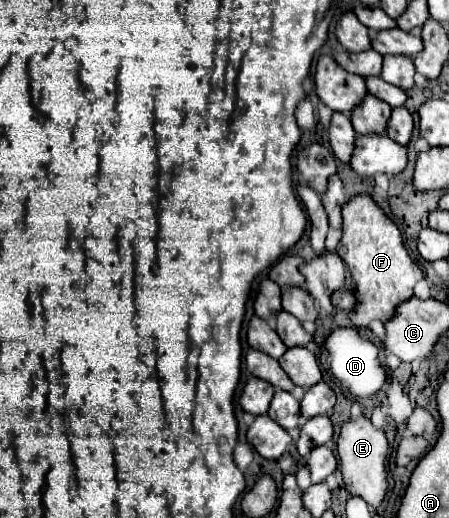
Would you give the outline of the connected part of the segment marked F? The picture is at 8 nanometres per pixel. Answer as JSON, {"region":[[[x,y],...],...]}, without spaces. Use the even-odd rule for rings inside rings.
{"region":[[[368,194],[352,196],[342,208],[342,216],[344,234],[336,252],[346,262],[354,280],[356,306],[350,312],[350,318],[356,328],[368,328],[372,320],[384,324],[388,318],[396,316],[396,308],[402,302],[414,296],[414,286],[424,278],[424,274],[404,248],[402,232],[396,222],[392,222]]]}

